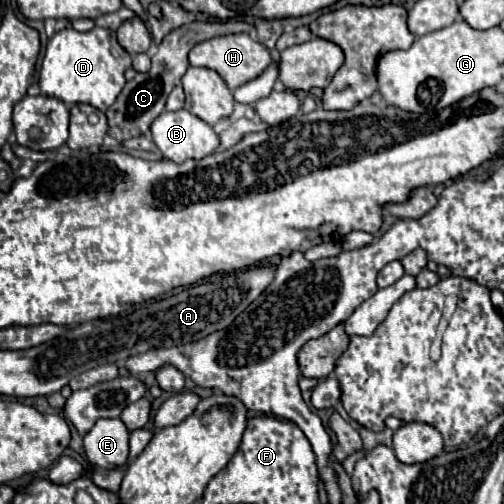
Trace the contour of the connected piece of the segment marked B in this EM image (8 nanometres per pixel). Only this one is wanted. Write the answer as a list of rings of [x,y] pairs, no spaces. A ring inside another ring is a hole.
[[[187,109],[169,113],[163,111],[151,125],[151,135],[153,135],[153,143],[159,147],[159,151],[163,153],[165,159],[171,159],[175,163],[183,163],[187,159],[205,159],[207,155],[215,153],[215,149],[219,147],[219,137],[215,135],[213,127],[205,121],[201,121],[197,115],[193,115]]]

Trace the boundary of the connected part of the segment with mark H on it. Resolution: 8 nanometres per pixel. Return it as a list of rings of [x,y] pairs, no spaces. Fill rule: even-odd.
[[[239,33],[239,35],[213,37],[213,39],[197,43],[189,51],[189,63],[195,65],[195,67],[207,67],[207,69],[217,71],[223,77],[223,81],[227,83],[227,87],[233,91],[239,85],[243,85],[243,83],[255,79],[257,75],[261,75],[263,69],[271,63],[271,55],[269,55],[265,45],[261,45],[259,41],[249,37],[247,33]]]

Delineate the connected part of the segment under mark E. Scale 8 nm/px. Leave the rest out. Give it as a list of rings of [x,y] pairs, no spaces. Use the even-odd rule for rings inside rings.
[[[99,419],[83,437],[87,459],[101,469],[121,469],[129,459],[129,431],[121,419]]]

